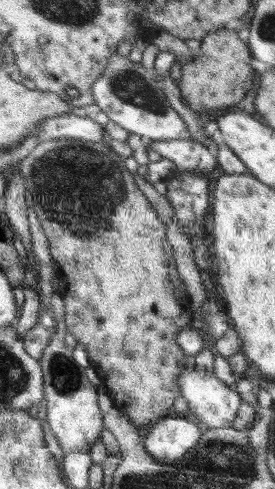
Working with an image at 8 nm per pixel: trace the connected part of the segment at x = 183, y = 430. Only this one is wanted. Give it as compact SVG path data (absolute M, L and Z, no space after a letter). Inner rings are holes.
M173 415L158 421L143 435L149 455L161 464L181 459L200 441L201 430L195 422Z

